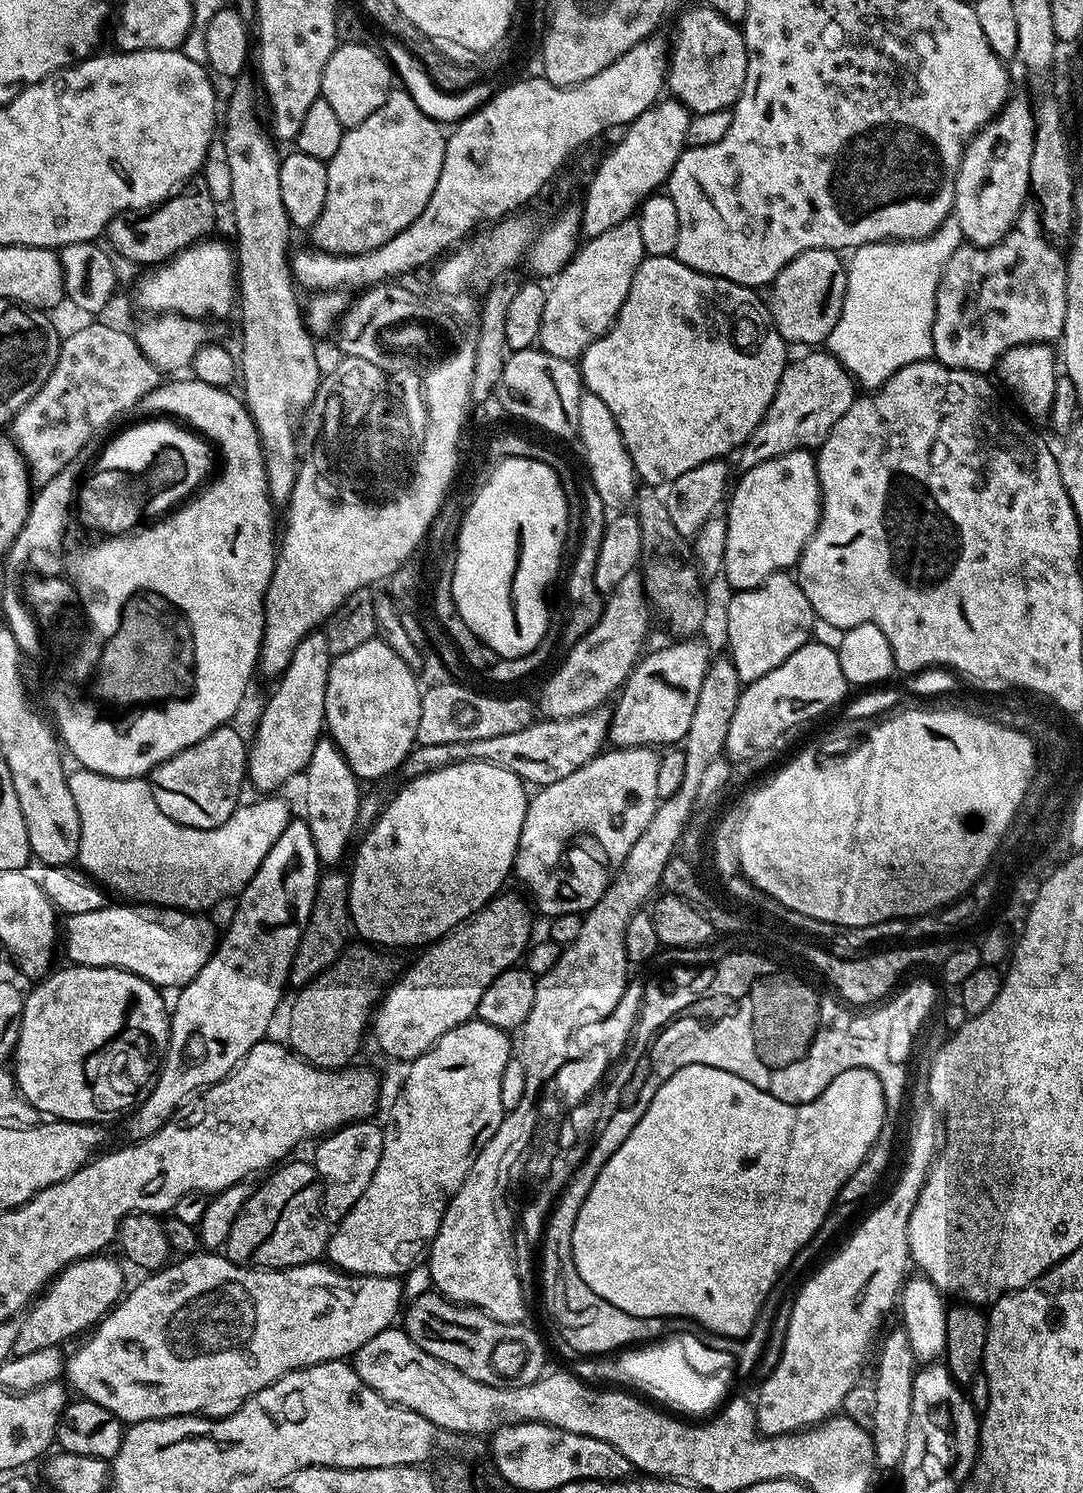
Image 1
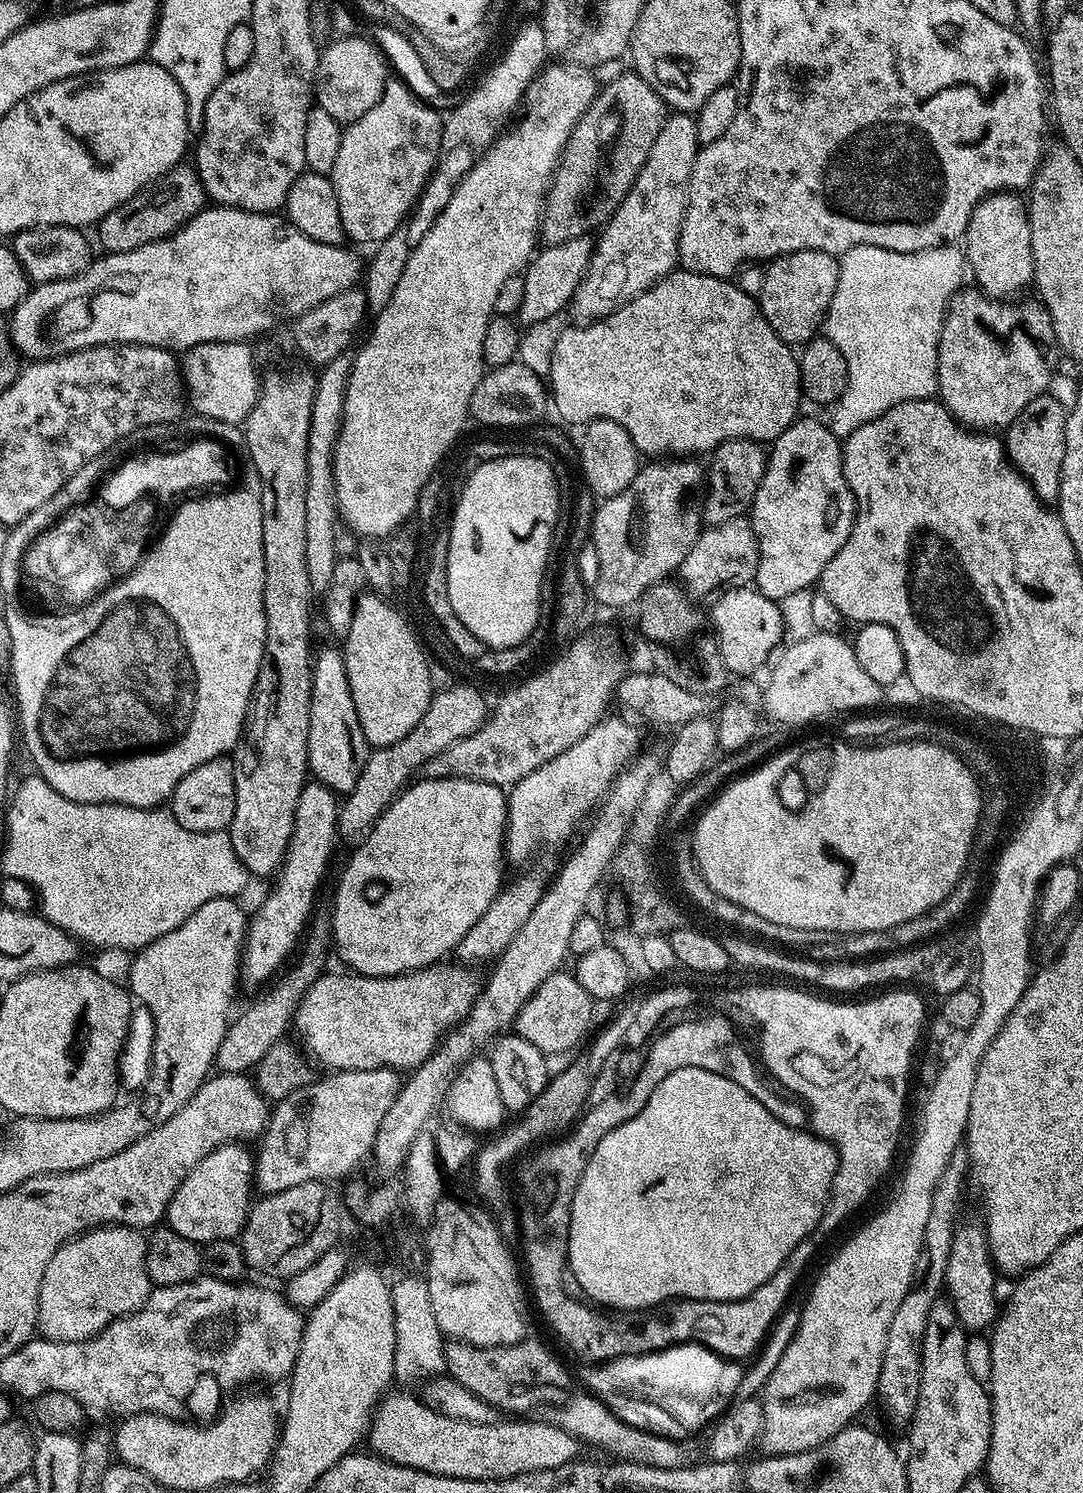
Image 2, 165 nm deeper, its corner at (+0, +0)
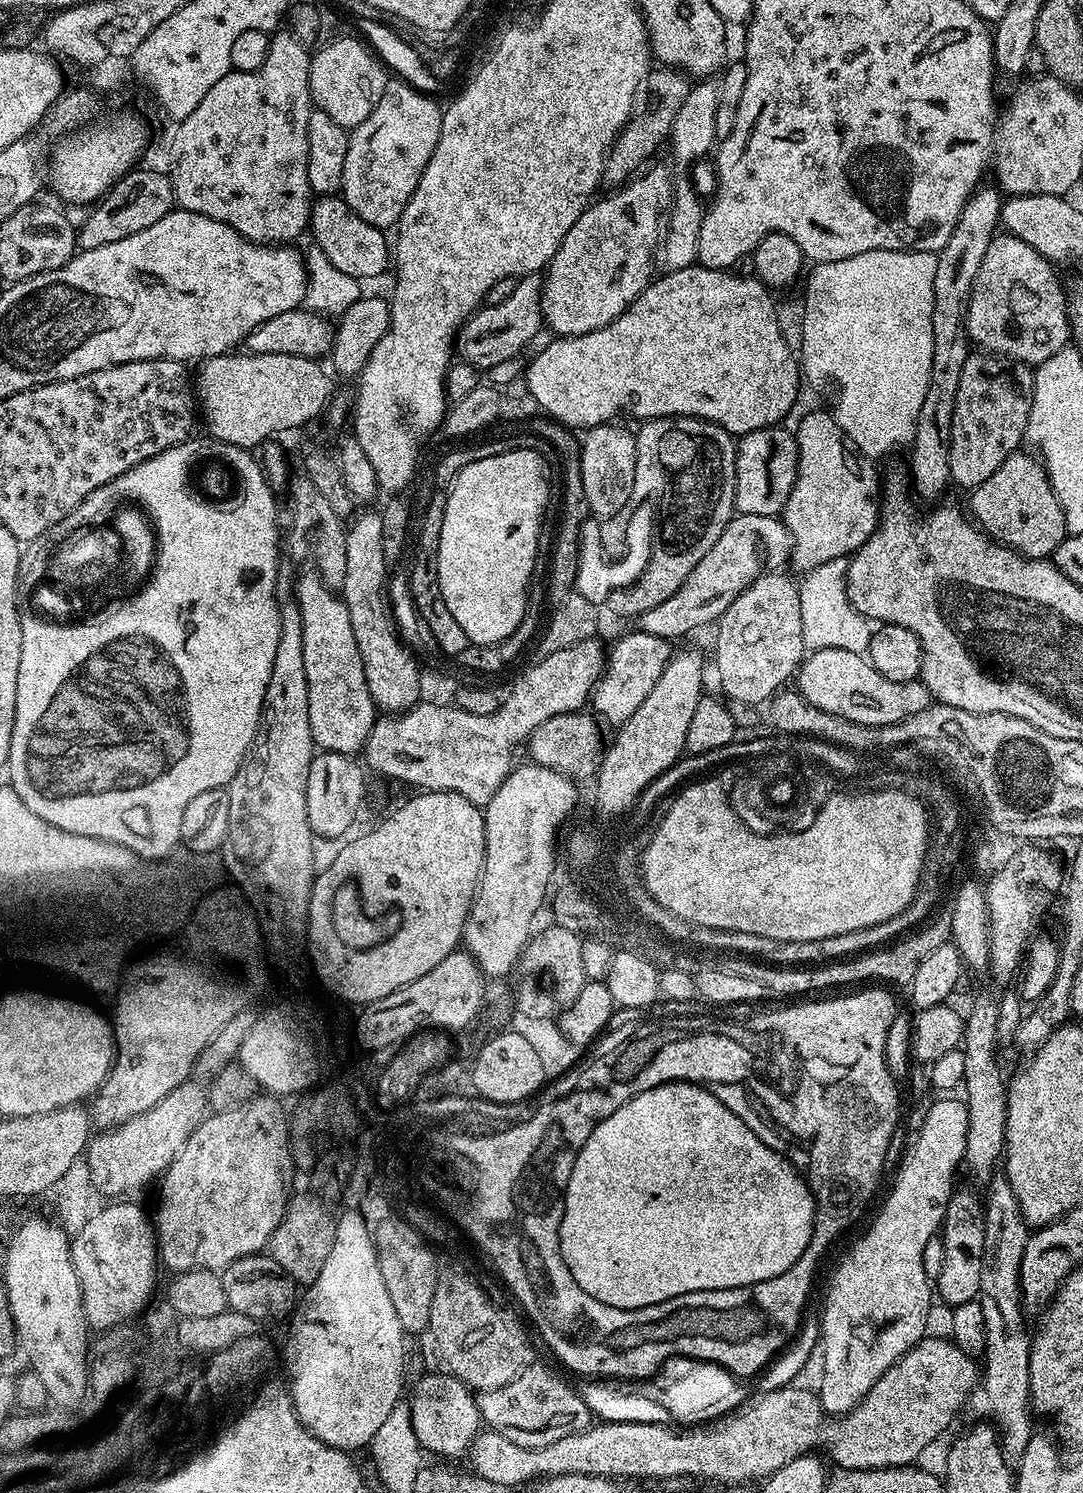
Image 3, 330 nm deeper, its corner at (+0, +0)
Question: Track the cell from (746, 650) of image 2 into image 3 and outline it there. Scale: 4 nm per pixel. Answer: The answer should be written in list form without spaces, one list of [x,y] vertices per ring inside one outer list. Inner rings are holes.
[[[639,630],[626,633],[613,648],[607,649],[604,673],[590,697],[591,711],[605,725],[619,726],[627,722],[630,714],[646,702],[646,694],[654,690],[654,682],[662,678],[662,670],[671,662],[673,651],[673,641],[664,640],[661,636]]]

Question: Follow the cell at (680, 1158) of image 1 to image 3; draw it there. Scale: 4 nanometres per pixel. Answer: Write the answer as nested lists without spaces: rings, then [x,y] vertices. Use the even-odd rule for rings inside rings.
[[[674,1080],[670,1084],[639,1092],[631,1096],[610,1118],[606,1118],[590,1134],[590,1138],[575,1154],[576,1164],[572,1167],[568,1189],[564,1195],[564,1217],[560,1230],[560,1256],[566,1262],[574,1282],[586,1290],[598,1302],[619,1308],[646,1308],[652,1304],[664,1306],[675,1301],[676,1297],[702,1290],[722,1290],[723,1288],[745,1287],[748,1284],[761,1284],[766,1278],[784,1276],[802,1258],[812,1237],[812,1227],[816,1225],[816,1199],[807,1179],[796,1173],[796,1168],[785,1153],[776,1152],[746,1126],[746,1122],[732,1114],[715,1097],[711,1087]]]

